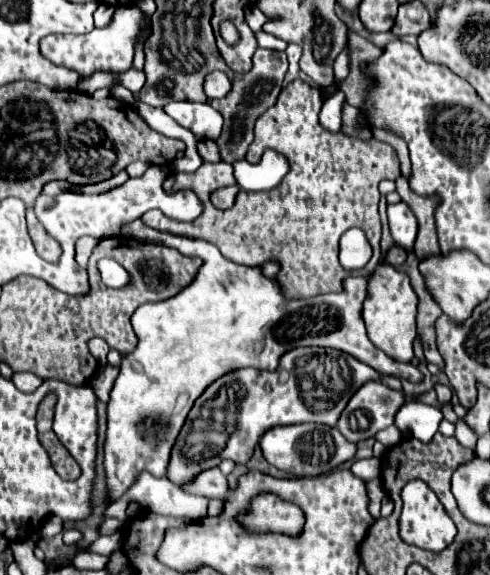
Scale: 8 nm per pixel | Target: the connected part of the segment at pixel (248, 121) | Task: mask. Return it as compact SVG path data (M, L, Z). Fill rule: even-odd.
M257 48L252 57L252 70L246 76L238 76L238 96L228 96L226 100L212 100L210 106L214 106L222 118L224 118L224 130L218 138L218 144L222 148L222 160L224 162L236 162L246 156L248 146L252 144L252 130L256 120L274 106L283 89L283 81L288 70L288 61L284 52ZM238 108L238 112L234 112Z

